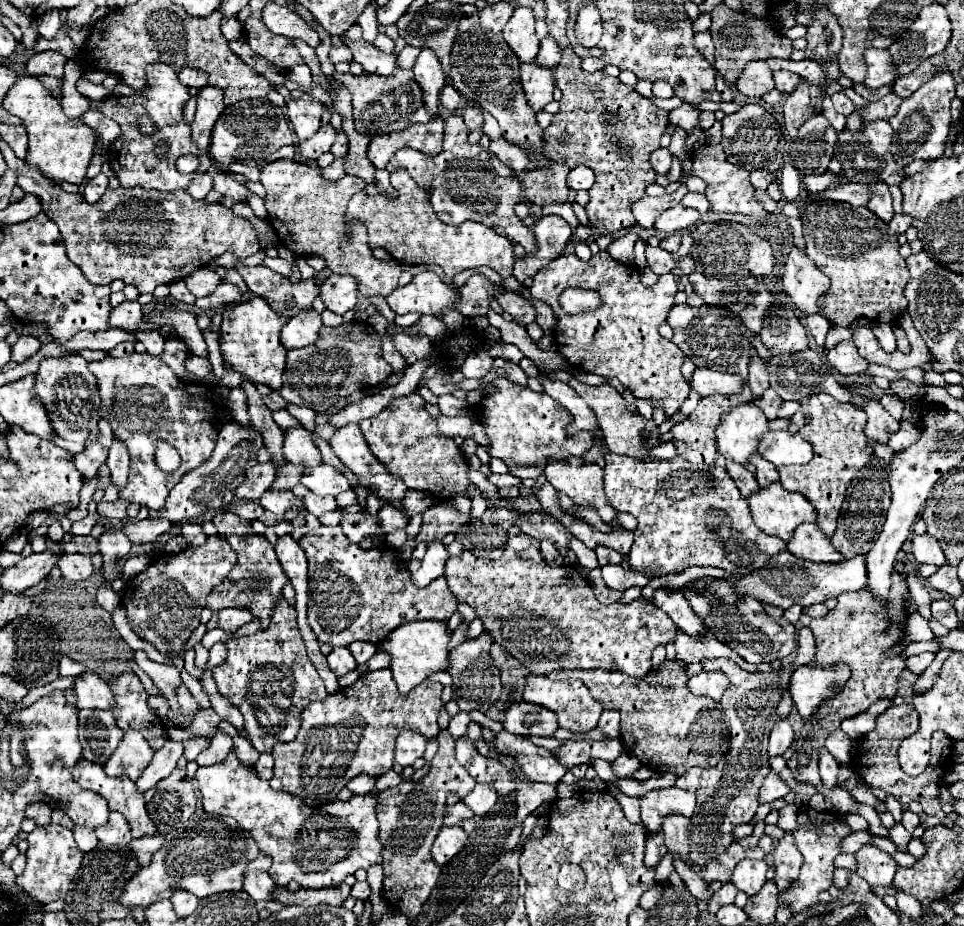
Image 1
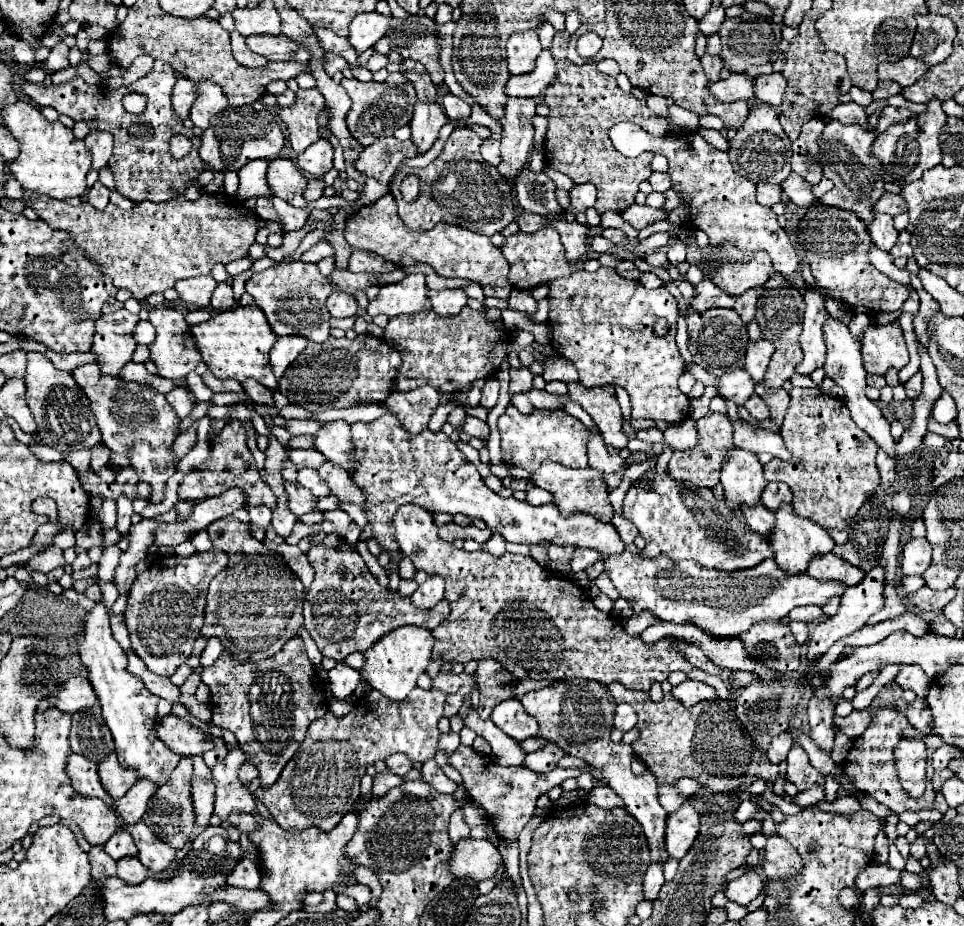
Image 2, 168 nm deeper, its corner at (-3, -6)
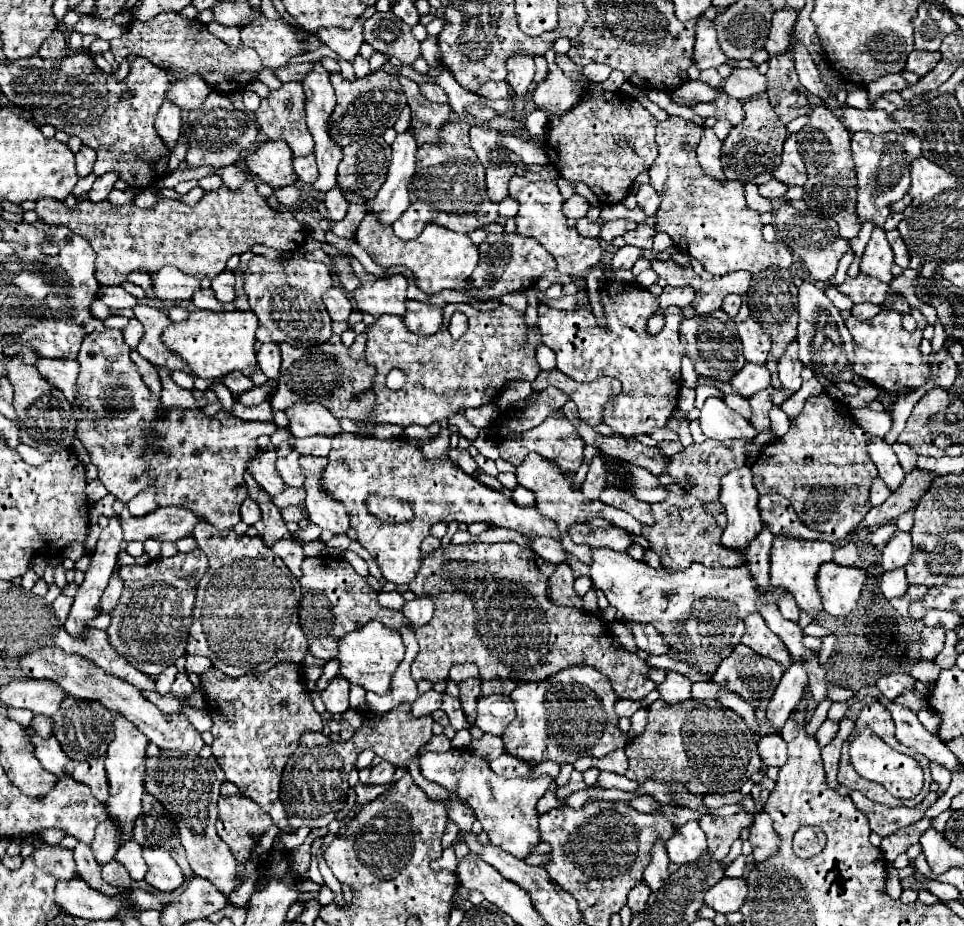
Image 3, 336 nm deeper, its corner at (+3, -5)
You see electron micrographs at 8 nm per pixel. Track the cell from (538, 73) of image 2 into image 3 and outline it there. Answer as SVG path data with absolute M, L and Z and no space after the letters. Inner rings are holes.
M487 81L479 91L477 95L483 95L487 99L503 99L511 93L511 87L507 81Z

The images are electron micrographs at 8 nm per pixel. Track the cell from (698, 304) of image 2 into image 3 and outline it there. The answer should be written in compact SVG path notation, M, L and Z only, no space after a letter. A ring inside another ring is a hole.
M667 285L663 289L663 293L659 295L661 309L665 309L669 305L675 305L675 307L681 307L681 309L691 309L693 299L695 299L693 287L671 287L671 285Z

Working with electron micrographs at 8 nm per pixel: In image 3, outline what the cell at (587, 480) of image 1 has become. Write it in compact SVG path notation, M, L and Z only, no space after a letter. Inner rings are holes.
M529 453L525 457L525 461L517 467L515 475L517 475L519 485L523 485L535 493L535 501L537 501L535 505L541 511L541 515L553 519L561 531L569 529L569 525L573 525L573 523L585 523L593 517L603 517L603 519L609 519L613 525L619 525L619 527L631 525L631 533L635 533L635 535L641 533L641 523L635 517L631 517L629 513L625 513L617 507L605 505L603 501L583 501L583 491L573 489L575 473L563 473L553 461L541 457L537 453Z

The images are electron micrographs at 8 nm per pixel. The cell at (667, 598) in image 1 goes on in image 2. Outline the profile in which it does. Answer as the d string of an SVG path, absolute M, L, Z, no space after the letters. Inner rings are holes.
M657 622L643 632L643 640L647 644L661 640L661 636L677 636L681 640L687 640L689 644L695 644L697 648L701 648L715 666L727 668L731 672L737 672L737 670L753 672L755 676L759 676L759 682L771 682L779 676L779 672L753 660L743 648L743 642L739 638L715 640L693 624L671 624L671 622Z

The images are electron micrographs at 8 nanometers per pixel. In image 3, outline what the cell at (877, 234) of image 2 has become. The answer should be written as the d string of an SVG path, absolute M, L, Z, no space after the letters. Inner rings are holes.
M877 227L877 229L873 229L873 235L871 235L871 239L867 243L867 249L863 253L861 271L865 271L867 275L873 275L875 279L881 279L881 281L889 283L893 279L891 265L893 265L891 245L887 243L885 229Z

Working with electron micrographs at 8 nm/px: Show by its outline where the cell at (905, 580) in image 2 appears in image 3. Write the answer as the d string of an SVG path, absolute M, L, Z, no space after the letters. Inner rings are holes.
M897 569L897 571L887 571L881 577L881 591L887 599L899 597L909 589L907 577L905 577L905 569Z

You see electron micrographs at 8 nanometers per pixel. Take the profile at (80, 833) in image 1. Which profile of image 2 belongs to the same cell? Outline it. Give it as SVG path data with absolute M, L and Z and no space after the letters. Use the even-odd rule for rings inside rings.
M91 846L89 850L89 864L91 864L91 876L97 880L97 878L103 878L103 876L115 876L115 860L111 860L101 846Z

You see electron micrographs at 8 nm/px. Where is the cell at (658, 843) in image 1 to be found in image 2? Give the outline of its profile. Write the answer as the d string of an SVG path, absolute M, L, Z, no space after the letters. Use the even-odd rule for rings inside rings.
M649 864L647 868L647 874L645 874L645 880L643 880L643 894L645 894L645 900L653 902L661 890L661 886L665 884L665 878L663 878L663 864Z

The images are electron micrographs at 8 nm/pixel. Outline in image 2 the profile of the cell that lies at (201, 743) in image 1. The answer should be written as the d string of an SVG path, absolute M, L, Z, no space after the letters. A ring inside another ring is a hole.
M173 714L157 716L155 734L163 740L163 744L171 752L179 756L195 756L195 754L201 756L203 752L213 748L211 738L207 738L207 734L201 728Z

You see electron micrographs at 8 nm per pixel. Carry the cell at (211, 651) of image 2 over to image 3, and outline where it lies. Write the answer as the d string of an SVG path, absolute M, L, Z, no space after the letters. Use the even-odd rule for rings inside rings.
M187 655L187 671L201 675L201 671L207 671L212 666L211 661L207 657L199 657L199 655Z

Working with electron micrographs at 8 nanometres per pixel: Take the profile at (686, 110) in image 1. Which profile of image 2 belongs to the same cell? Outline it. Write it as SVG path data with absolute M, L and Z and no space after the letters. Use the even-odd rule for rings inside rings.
M697 128L697 132L711 144L711 146L715 146L715 148L719 148L719 150L723 150L723 152L727 152L729 150L729 142L717 132L717 130L705 130L705 128Z

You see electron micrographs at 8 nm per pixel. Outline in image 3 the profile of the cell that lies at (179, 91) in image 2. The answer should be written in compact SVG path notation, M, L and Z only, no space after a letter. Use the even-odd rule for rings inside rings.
M165 99L157 113L155 127L157 127L157 133L161 135L161 139L165 139L165 143L169 143L169 147L173 149L177 143L177 137L181 133L181 109L173 101Z

